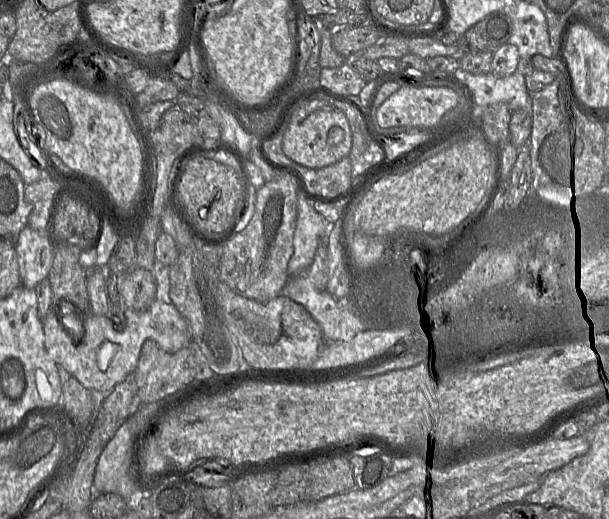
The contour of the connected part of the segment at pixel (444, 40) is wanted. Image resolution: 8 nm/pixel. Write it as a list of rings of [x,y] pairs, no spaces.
[[[492,13],[474,24],[460,37],[447,27],[434,39],[446,46],[457,44],[465,54],[477,54],[496,51],[508,43],[510,35],[509,18],[503,13]]]

